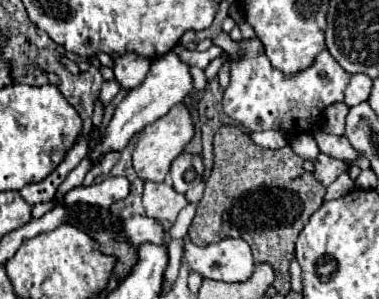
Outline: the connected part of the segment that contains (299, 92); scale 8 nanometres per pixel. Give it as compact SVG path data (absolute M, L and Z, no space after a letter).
M258 39L240 41L240 45L244 55L240 61L230 61L230 85L224 91L222 109L228 117L242 123L250 131L276 129L284 135L300 131L310 133L324 109L344 99L344 89L350 81L350 75L338 65L338 61L334 61L334 57L330 57L328 51L322 51L312 67L300 71L294 77L284 77L270 65Z

